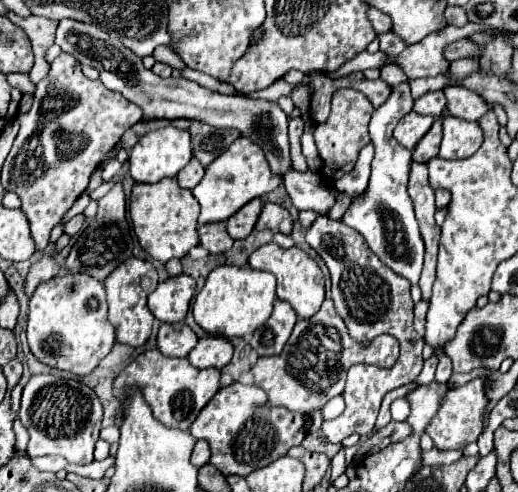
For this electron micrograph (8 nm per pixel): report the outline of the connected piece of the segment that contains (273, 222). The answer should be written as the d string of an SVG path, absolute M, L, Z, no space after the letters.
M266 203L262 213L260 213L260 219L256 223L256 231L262 231L262 229L272 229L272 231L290 235L292 217L284 207L280 207L276 203Z

